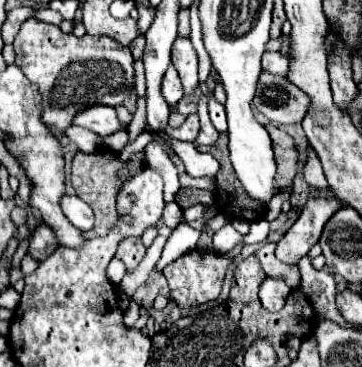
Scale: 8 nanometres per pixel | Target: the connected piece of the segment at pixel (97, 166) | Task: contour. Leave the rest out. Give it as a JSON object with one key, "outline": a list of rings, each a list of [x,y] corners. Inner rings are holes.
{"outline":[[[100,147],[96,153],[82,153],[82,151],[76,153],[76,157],[72,161],[72,186],[75,194],[92,208],[96,221],[94,227],[84,233],[86,239],[106,235],[110,231],[110,219],[112,219],[112,225],[116,225],[118,220],[116,195],[120,189],[118,171],[124,167],[126,167],[126,163],[120,161],[114,153],[106,151],[104,147]]]}

